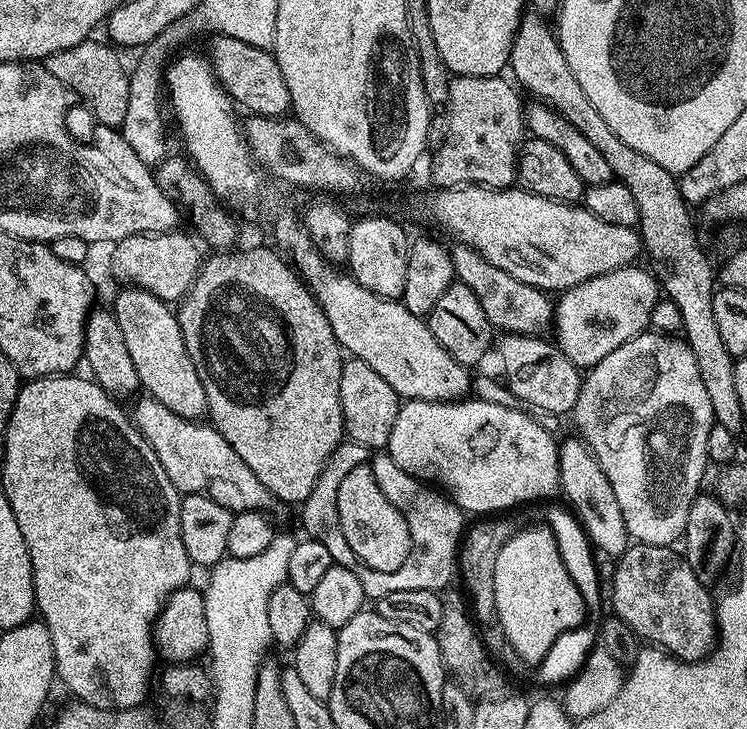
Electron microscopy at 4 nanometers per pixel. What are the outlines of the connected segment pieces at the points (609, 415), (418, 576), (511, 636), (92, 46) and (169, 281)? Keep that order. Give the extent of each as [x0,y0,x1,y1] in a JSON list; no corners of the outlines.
[[570,330,713,545],[300,442,466,602],[494,526,586,666],[42,38,129,129],[112,231,202,302]]

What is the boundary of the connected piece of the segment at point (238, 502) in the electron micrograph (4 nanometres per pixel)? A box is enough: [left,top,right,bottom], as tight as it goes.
[130,399,274,514]

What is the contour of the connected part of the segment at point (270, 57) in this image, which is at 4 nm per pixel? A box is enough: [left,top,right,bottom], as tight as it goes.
[210,35,292,118]

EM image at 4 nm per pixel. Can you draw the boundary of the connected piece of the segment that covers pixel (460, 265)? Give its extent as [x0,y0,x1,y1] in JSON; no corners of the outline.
[451,243,554,337]

